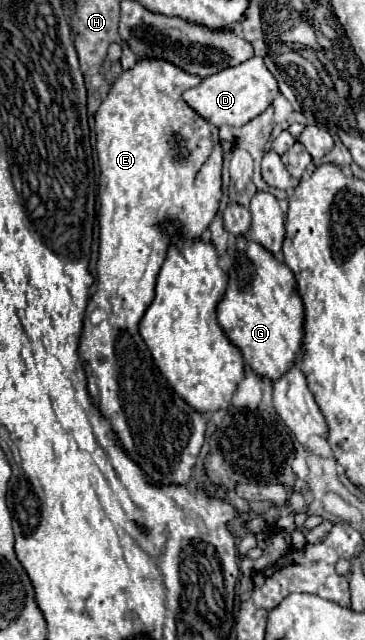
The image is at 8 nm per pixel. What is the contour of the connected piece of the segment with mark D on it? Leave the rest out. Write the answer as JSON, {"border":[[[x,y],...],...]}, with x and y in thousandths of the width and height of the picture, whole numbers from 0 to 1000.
{"border":[[[688,89],[649,105],[622,105],[578,120],[562,120],[551,127],[551,133],[512,139],[501,145],[501,155],[556,186],[567,186],[573,192],[584,192],[595,198],[605,198],[605,195],[660,198],[660,195],[682,192],[688,186],[699,186],[704,180],[715,180],[748,161],[748,155],[759,148],[764,148],[764,133],[759,133],[753,120],[742,117],[742,111],[726,105],[721,92]]]}

